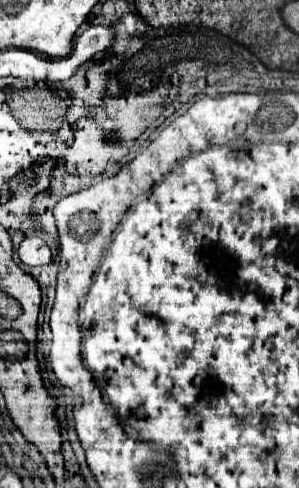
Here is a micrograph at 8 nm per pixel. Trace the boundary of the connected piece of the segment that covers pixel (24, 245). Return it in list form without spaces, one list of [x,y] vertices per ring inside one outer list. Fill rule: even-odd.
[[[33,236],[33,238],[25,238],[19,246],[19,258],[23,264],[29,266],[43,266],[51,262],[51,250],[45,244],[43,238]]]

